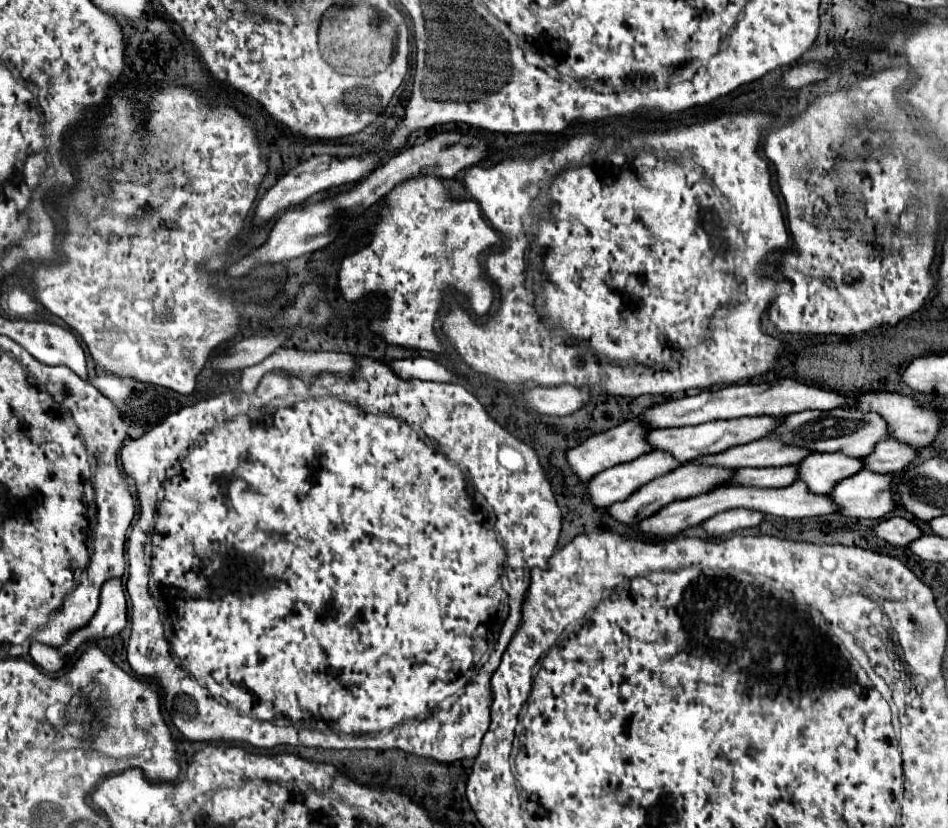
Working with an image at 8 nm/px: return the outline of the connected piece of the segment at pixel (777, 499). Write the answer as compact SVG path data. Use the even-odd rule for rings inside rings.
M796 481L790 487L782 487L782 489L760 489L760 487L746 487L746 485L732 485L732 487L720 487L714 489L706 495L694 497L694 499L684 499L678 503L670 503L670 507L664 507L662 511L658 511L658 515L652 515L652 519L644 519L642 523L638 523L638 529L652 535L652 537L674 537L680 531L700 525L706 519L728 511L728 509L736 509L736 507L746 507L746 509L754 509L754 511L762 511L768 515L776 515L776 517L786 517L786 519L802 519L802 517L814 517L814 515L828 515L828 513L836 513L838 505L830 499L830 495L818 495L812 493L808 489L808 485L804 481Z

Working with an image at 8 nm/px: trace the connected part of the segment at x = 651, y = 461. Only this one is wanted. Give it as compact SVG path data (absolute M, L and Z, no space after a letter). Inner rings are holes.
M652 451L652 453L646 453L634 461L628 461L628 463L622 463L622 465L616 465L612 469L606 469L602 473L598 473L596 477L590 479L590 487L588 487L588 495L590 495L590 501L598 507L610 507L614 503L620 503L620 501L626 501L634 491L638 491L642 485L650 483L652 479L660 477L660 475L666 475L674 469L678 469L682 463L670 455L668 451Z

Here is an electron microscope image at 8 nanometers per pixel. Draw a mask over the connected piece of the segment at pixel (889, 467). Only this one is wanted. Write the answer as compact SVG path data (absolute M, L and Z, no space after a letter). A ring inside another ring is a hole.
M886 439L874 447L874 455L864 457L866 469L878 473L898 473L918 457L918 449L898 439Z

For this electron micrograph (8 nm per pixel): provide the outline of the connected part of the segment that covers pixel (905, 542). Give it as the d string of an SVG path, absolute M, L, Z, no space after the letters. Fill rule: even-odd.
M892 517L882 521L878 527L874 527L874 533L880 539L888 541L890 545L898 545L898 547L908 547L910 543L922 537L920 527L914 521L908 521L904 517Z

